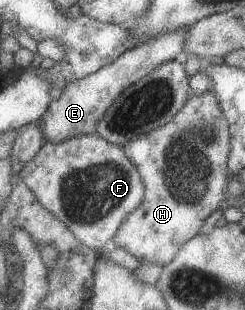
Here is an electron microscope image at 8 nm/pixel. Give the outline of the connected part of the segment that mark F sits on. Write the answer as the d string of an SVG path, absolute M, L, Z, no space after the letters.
M100 133L94 134L76 134L72 138L68 138L66 142L45 142L45 145L40 149L40 152L36 155L36 158L28 161L28 164L22 166L22 170L19 172L22 176L22 180L30 186L30 190L36 193L36 196L40 199L40 202L48 209L51 210L80 240L83 244L92 248L92 250L102 254L110 247L114 245L114 237L118 234L122 222L128 218L128 214L132 214L138 206L142 205L144 196L146 195L146 186L144 186L144 181L138 166L135 162L132 162L131 158L128 158L126 152L124 152L124 147L122 145L112 144L107 138L104 138Z

